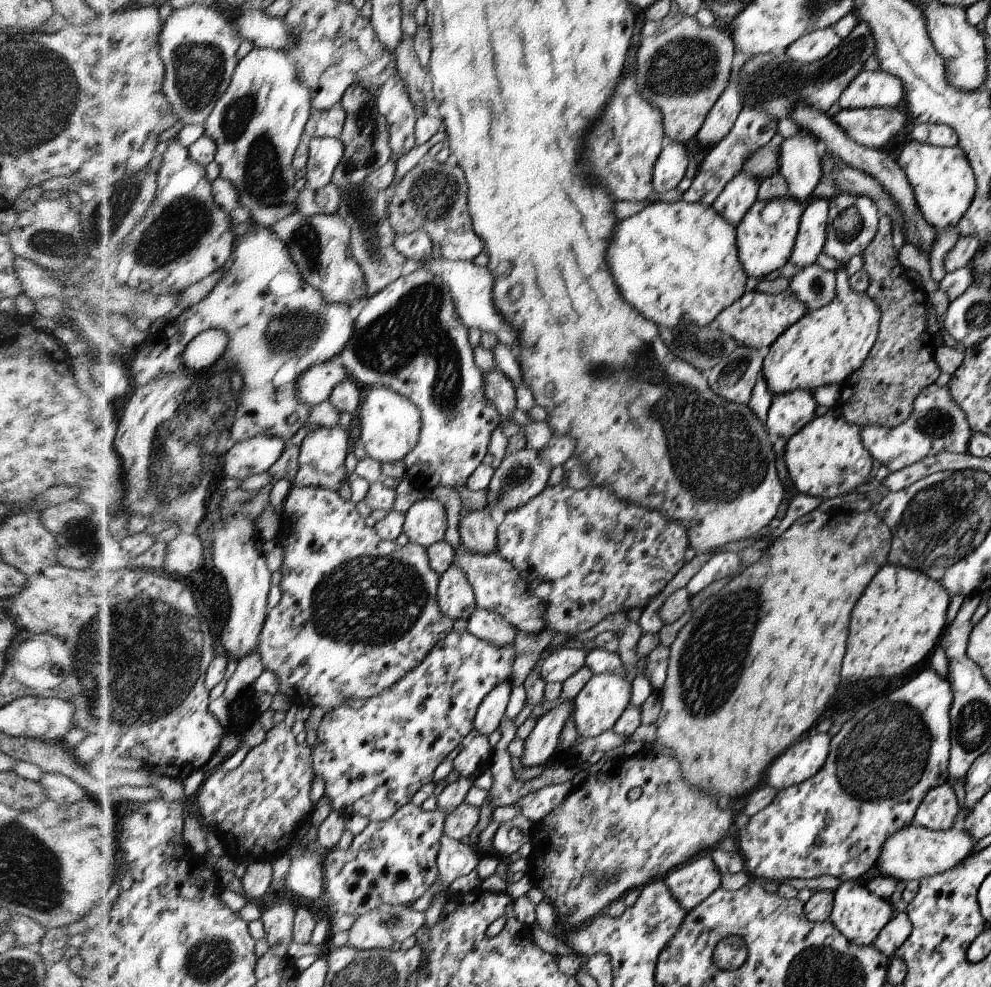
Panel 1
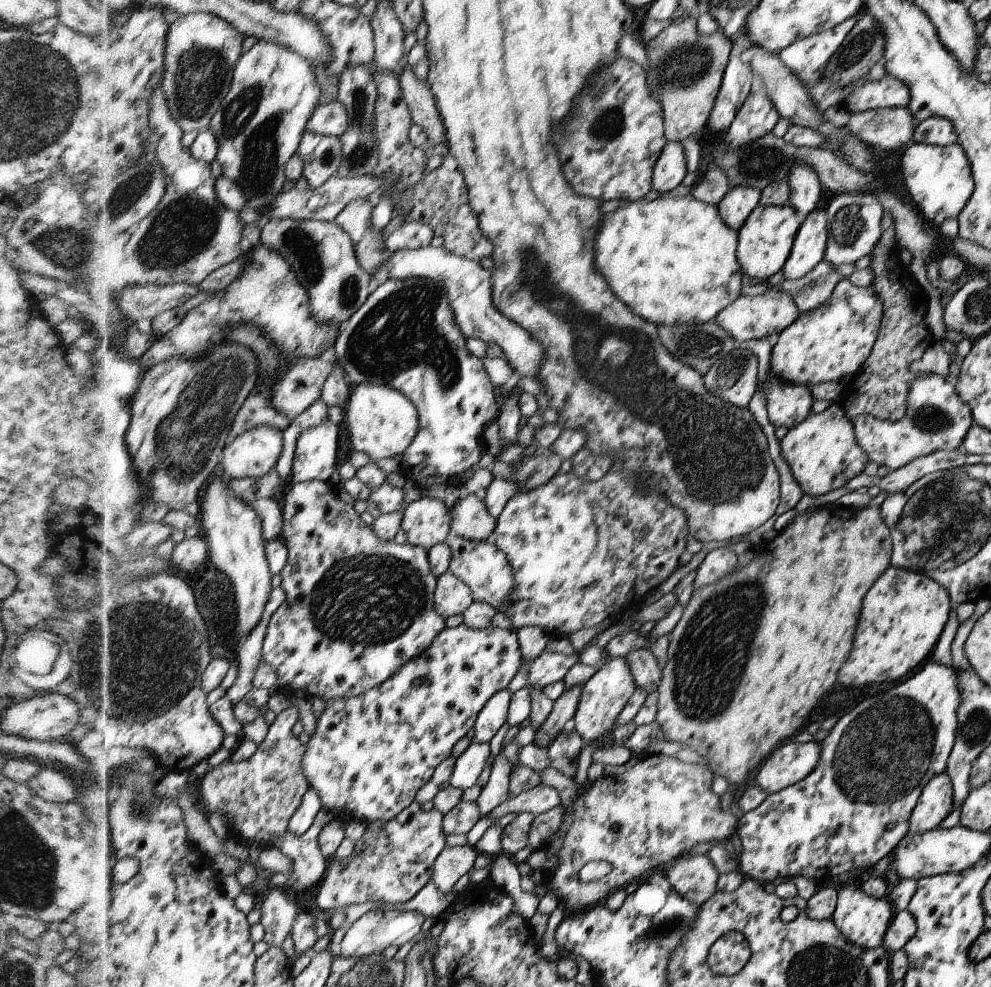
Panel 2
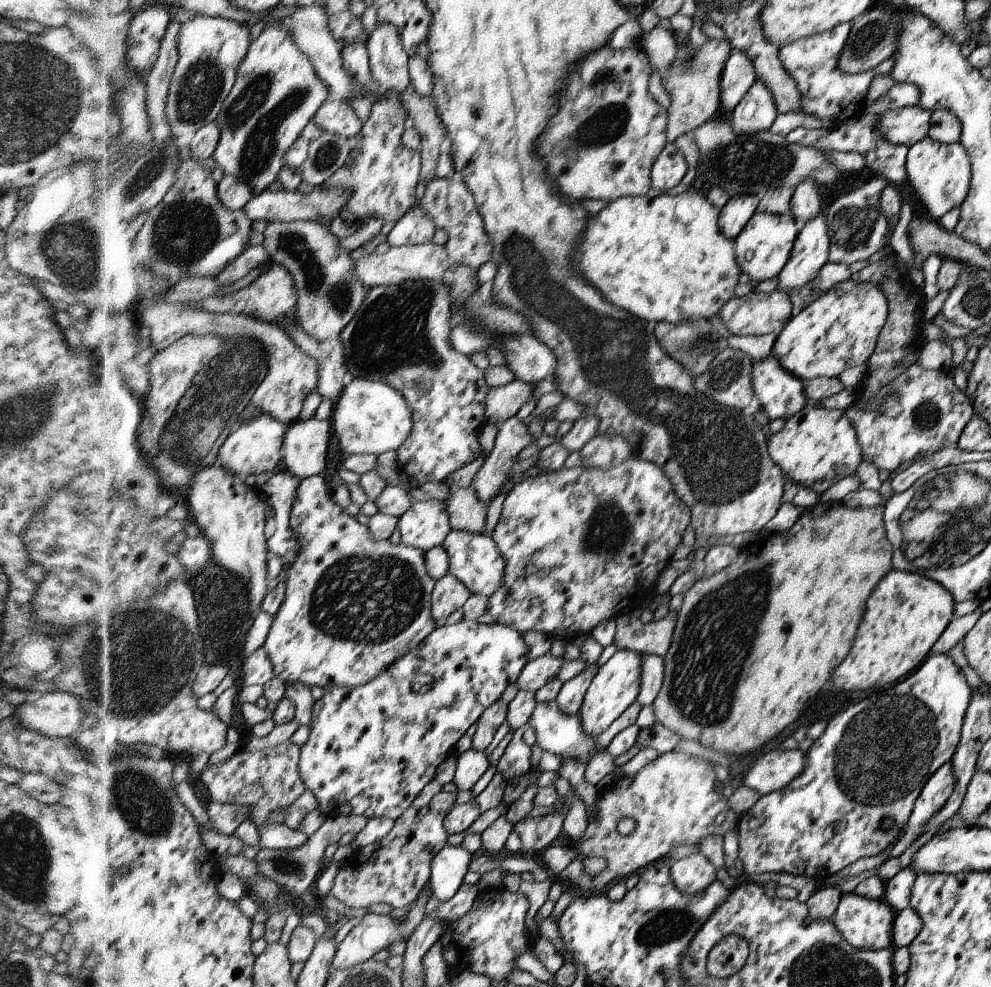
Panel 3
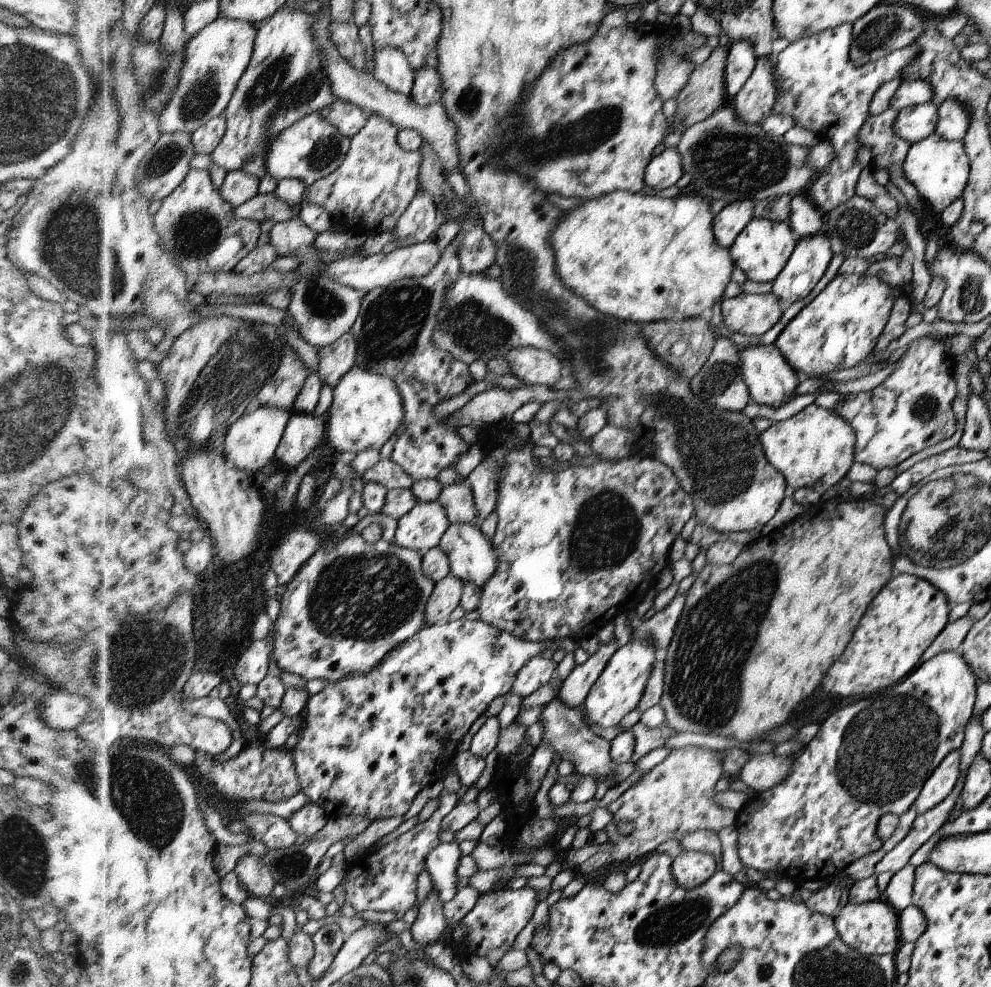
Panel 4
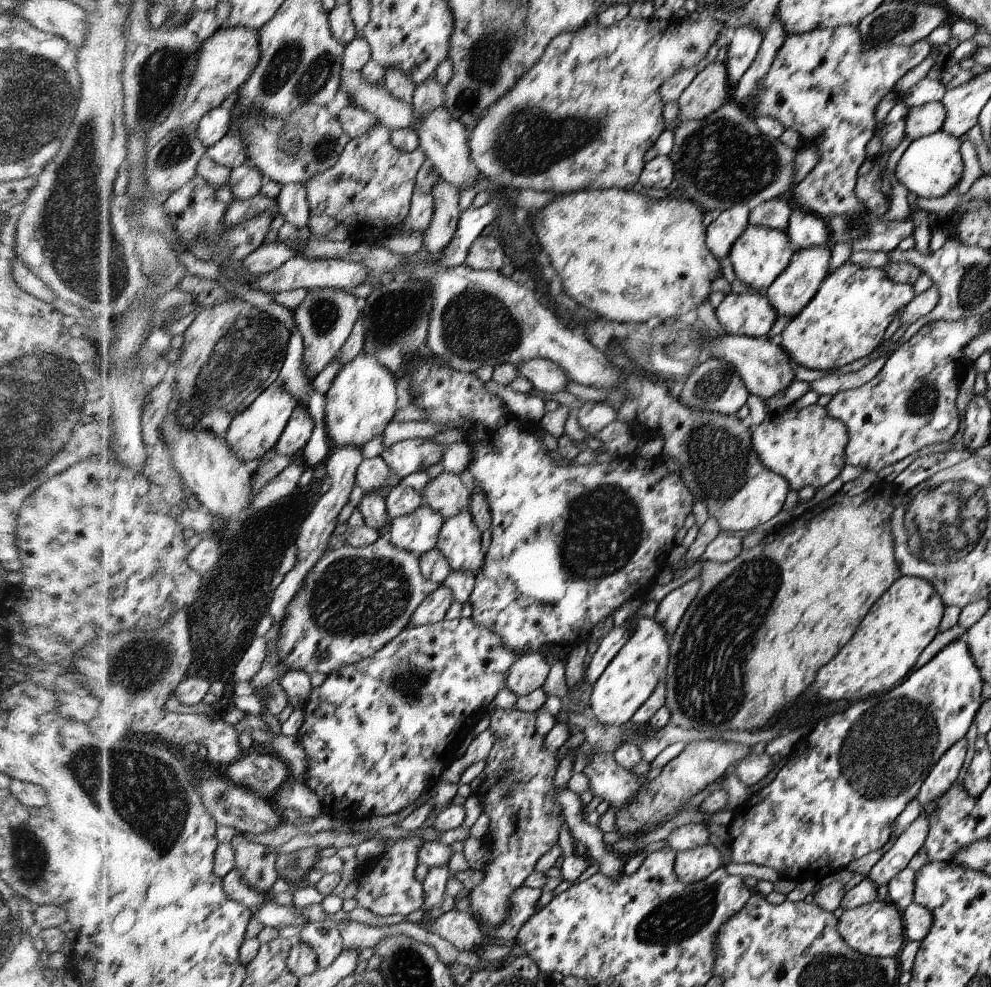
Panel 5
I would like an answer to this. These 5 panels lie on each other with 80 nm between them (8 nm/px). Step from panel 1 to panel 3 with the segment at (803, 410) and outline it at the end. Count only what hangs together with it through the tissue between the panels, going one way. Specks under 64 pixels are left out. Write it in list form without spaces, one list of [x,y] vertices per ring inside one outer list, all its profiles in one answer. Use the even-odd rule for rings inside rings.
[[[772,354],[765,361],[753,362],[753,387],[755,402],[769,420],[789,419],[806,404],[802,379],[786,369],[782,372],[780,363]]]

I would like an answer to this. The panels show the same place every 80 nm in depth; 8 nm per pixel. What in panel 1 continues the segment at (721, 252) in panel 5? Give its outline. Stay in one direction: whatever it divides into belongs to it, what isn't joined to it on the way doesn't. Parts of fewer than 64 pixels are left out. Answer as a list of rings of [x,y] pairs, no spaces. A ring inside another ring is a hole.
[[[739,174],[732,178],[722,193],[714,200],[712,207],[734,226],[747,216],[758,199],[759,182],[754,178]]]

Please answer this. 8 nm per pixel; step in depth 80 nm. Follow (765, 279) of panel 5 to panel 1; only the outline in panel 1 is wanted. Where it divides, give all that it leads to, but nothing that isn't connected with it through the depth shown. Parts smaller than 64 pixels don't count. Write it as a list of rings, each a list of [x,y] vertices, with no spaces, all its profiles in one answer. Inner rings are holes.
[[[789,195],[784,198],[755,202],[744,220],[735,226],[738,232],[739,260],[748,277],[758,280],[772,278],[791,261],[805,212],[806,205]]]

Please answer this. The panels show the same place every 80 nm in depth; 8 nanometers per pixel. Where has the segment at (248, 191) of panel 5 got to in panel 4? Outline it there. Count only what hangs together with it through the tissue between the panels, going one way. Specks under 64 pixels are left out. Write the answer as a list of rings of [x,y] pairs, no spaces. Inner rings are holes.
[[[244,171],[231,172],[222,186],[223,197],[237,209],[260,193],[261,181],[257,176]]]

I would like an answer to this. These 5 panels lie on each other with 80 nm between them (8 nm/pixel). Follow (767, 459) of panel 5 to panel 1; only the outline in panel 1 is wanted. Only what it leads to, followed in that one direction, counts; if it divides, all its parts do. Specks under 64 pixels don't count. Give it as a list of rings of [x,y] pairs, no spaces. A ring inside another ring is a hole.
[[[836,406],[829,407],[827,414],[812,418],[807,426],[798,430],[786,441],[783,456],[795,489],[824,500],[841,495],[848,498],[867,490],[869,487],[866,482],[872,477],[874,462],[863,445],[860,430],[862,427],[848,423]]]

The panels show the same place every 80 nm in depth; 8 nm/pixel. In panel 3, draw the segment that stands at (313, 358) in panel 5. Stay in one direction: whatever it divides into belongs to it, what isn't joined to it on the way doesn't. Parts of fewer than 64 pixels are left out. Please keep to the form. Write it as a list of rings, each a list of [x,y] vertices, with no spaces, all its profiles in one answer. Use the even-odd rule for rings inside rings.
[[[318,221],[269,223],[264,235],[263,245],[270,251],[271,258],[276,263],[282,263],[292,271],[292,274],[295,274],[301,294],[298,322],[308,334],[322,341],[340,337],[356,311],[360,309],[368,292],[355,273],[355,262],[350,258],[350,251],[342,248],[341,237],[331,229],[330,224],[320,224]]]

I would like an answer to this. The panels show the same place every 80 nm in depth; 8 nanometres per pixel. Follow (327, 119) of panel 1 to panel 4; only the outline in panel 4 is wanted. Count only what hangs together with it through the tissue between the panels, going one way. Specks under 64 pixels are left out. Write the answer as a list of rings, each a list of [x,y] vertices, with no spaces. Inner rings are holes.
[[[338,100],[329,109],[324,110],[327,119],[337,126],[346,138],[351,139],[361,131],[368,120],[365,111],[348,101]]]

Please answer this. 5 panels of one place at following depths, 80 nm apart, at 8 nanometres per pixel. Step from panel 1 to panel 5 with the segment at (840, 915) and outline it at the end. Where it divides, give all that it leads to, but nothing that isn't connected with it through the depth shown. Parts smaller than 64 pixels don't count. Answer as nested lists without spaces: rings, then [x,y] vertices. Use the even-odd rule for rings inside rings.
[[[874,901],[853,909],[846,909],[839,918],[837,931],[851,949],[865,956],[896,957],[898,952],[903,950],[905,933],[903,918],[900,918],[900,912],[896,907],[892,904],[884,904],[884,901]]]

